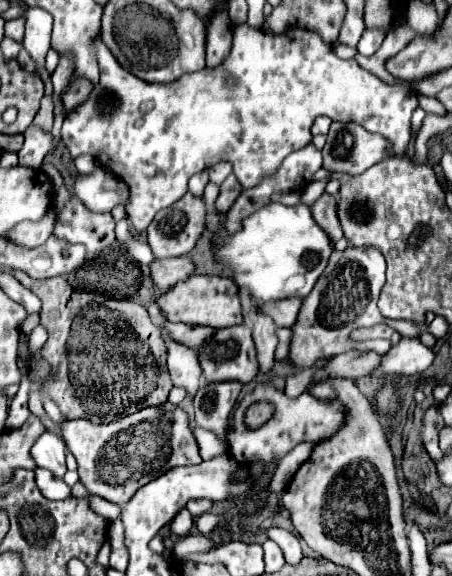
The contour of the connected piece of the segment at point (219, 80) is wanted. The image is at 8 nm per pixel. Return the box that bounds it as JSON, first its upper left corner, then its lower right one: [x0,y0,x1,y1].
[61,24,419,232]

